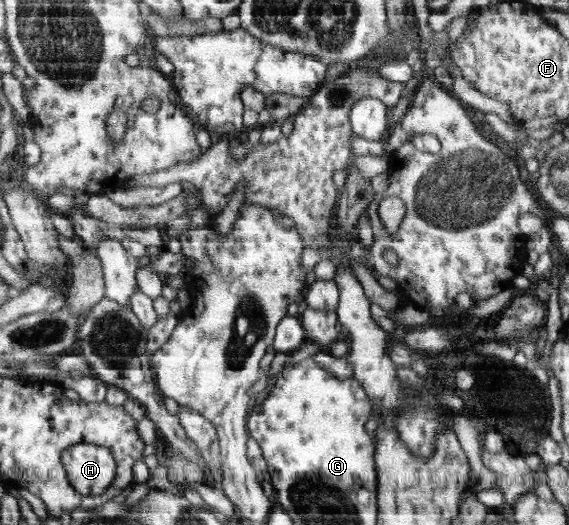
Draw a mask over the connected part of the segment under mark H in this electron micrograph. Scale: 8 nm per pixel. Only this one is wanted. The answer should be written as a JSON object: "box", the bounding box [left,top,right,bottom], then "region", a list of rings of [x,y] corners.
{"box":[62,444,118,497],"region":[[[77,444],[62,454],[66,472],[75,490],[86,497],[102,495],[118,476],[114,452],[98,444]]]}

